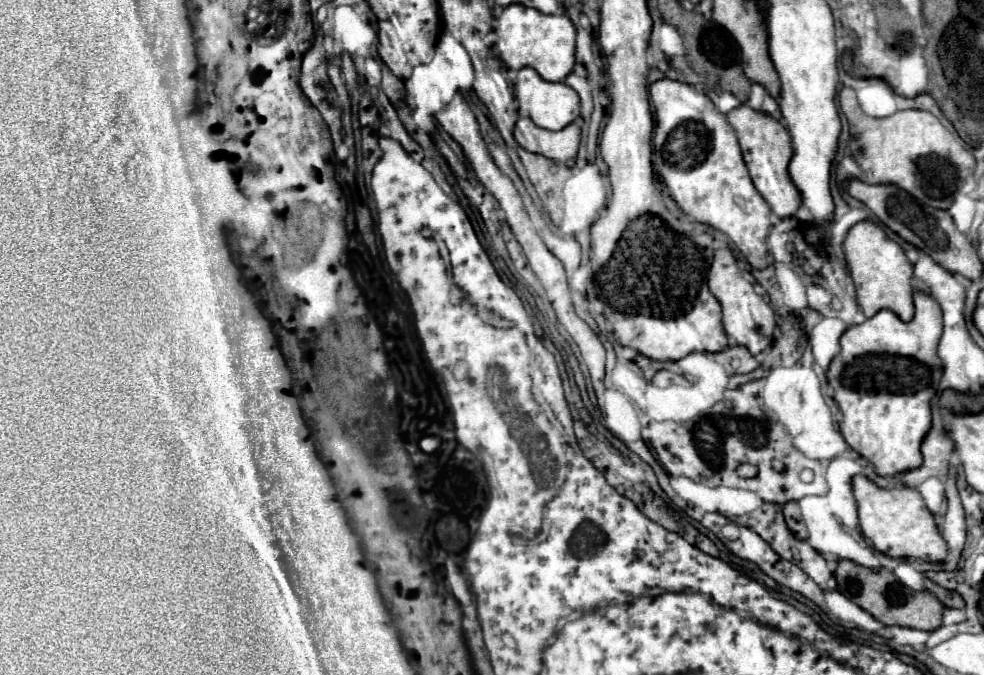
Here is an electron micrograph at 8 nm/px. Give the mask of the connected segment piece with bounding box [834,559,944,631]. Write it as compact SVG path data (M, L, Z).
M842 559L838 563L838 569L834 573L836 581L838 581L838 591L848 597L850 601L854 601L858 607L862 607L864 611L868 611L874 619L878 619L884 625L900 625L900 627L916 627L922 631L934 631L942 625L942 611L944 605L928 591L918 591L918 605L906 605L906 593L904 585L902 585L902 601L900 599L900 587L898 587L898 579L892 573L886 573L886 569L882 571L874 571L868 567L862 567L854 561Z

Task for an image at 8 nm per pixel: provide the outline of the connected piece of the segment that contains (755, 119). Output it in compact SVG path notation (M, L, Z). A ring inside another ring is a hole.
M740 105L734 111L730 111L728 123L734 127L734 131L738 135L738 143L742 147L744 161L748 165L750 177L752 177L758 193L766 199L770 209L780 219L792 217L798 211L798 207L802 205L802 197L800 197L800 191L796 189L796 185L792 183L790 173L788 173L788 163L790 163L792 153L794 153L788 131L774 117L760 113L760 111L754 111L748 105Z

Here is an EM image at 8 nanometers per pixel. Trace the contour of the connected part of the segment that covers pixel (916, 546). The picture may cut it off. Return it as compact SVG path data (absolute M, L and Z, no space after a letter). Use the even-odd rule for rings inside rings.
M856 475L854 481L854 497L858 503L858 517L862 535L882 553L896 559L922 559L928 563L942 563L948 555L946 541L942 539L932 513L928 511L922 495L910 487L892 487L882 489L874 481L864 475Z

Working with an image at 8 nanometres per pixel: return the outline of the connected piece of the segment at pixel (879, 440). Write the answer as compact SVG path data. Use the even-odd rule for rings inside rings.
M915 292L913 300L914 319L908 323L900 321L896 313L882 309L864 323L848 327L840 337L840 353L832 359L826 371L828 383L834 389L834 399L842 413L840 433L852 449L874 465L878 475L896 475L916 469L916 465L920 465L920 441L924 441L924 433L932 427L930 401L934 399L942 377L942 361L936 353L942 337L942 317L940 305L934 297Z

